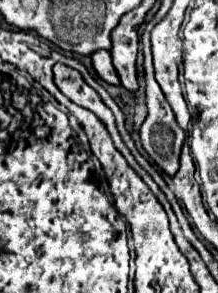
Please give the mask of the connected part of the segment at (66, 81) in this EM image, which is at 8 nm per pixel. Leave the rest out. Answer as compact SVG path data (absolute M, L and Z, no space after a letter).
M55 64L53 66L53 76L55 76L55 86L71 100L75 102L77 106L83 106L87 110L91 110L103 124L105 128L109 130L111 134L111 140L115 144L115 148L123 154L123 158L127 160L129 166L137 164L135 158L131 156L131 152L127 150L127 146L123 144L117 128L115 128L115 118L111 114L111 110L101 102L99 94L81 78L81 74L69 66L63 66L63 64Z

